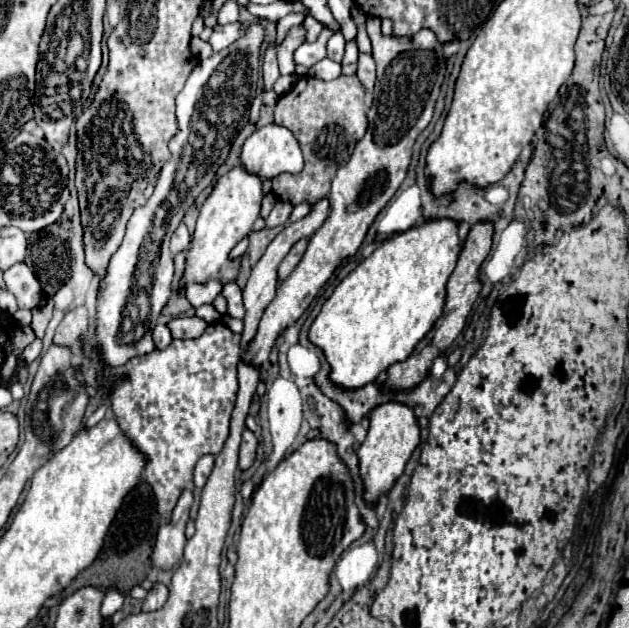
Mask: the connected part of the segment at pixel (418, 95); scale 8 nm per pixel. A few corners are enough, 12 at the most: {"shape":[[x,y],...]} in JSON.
{"shape":[[383,37],[369,129],[337,169],[329,217],[241,357],[257,369],[403,183],[433,117],[443,45]]}

